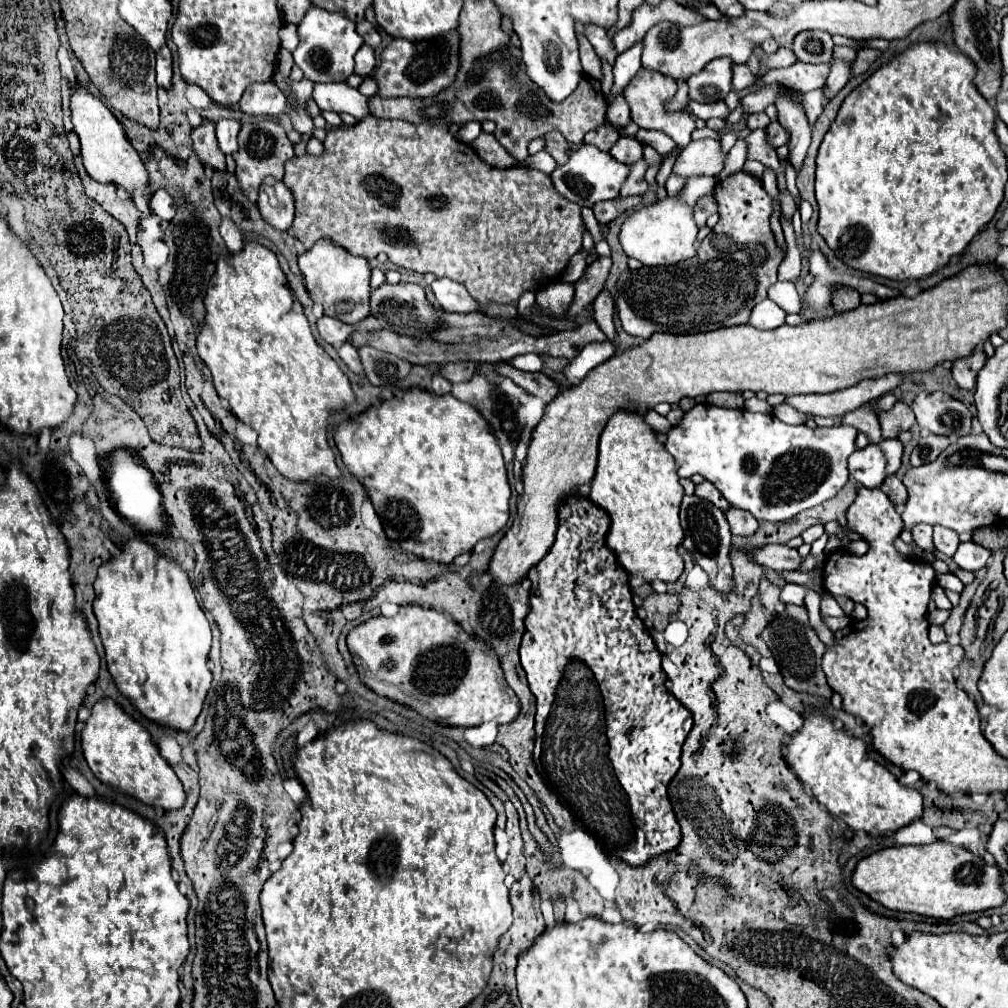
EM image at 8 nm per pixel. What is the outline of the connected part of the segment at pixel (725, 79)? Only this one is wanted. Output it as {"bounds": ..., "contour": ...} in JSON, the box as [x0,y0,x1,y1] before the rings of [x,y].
{"bounds":[689,59,731,103],"contour":[[[715,59],[705,65],[703,71],[691,75],[689,83],[689,99],[697,103],[721,101],[731,91],[731,59]]]}

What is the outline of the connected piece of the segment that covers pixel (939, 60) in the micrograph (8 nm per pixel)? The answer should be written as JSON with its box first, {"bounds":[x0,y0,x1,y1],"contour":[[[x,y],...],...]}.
{"bounds":[815,43,1007,281],"contour":[[[915,43],[889,63],[881,65],[871,77],[867,77],[857,89],[853,89],[847,99],[843,101],[837,119],[833,121],[831,129],[827,131],[819,155],[817,155],[817,179],[815,179],[815,193],[817,193],[817,203],[819,203],[819,223],[817,231],[823,235],[827,245],[835,251],[835,255],[849,267],[895,279],[895,281],[905,281],[905,279],[921,279],[925,275],[931,275],[939,267],[945,267],[953,255],[963,253],[963,249],[969,245],[969,241],[979,233],[981,227],[985,227],[999,203],[1003,201],[1003,187],[1007,183],[1007,159],[1001,149],[1001,143],[995,135],[995,119],[997,113],[995,109],[979,95],[977,87],[973,85],[973,79],[977,75],[975,63],[959,53],[953,51],[947,45],[935,45],[935,43]]]}

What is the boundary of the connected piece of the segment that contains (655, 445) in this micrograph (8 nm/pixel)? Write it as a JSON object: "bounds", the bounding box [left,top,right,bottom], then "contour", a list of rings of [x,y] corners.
{"bounds":[589,409,683,581],"contour":[[[621,409],[605,425],[589,499],[611,517],[607,545],[627,573],[641,573],[645,581],[675,581],[681,575],[683,559],[677,547],[683,541],[679,525],[683,487],[679,485],[673,457],[657,441],[655,429],[645,423],[641,413]]]}

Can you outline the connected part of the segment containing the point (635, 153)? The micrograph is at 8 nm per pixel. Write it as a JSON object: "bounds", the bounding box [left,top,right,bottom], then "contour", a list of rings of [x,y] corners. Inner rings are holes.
{"bounds":[611,137,643,165],"contour":[[[621,137],[615,147],[611,149],[611,155],[617,159],[617,161],[623,161],[627,165],[639,161],[643,157],[643,145],[637,141],[637,139],[625,139]]]}

